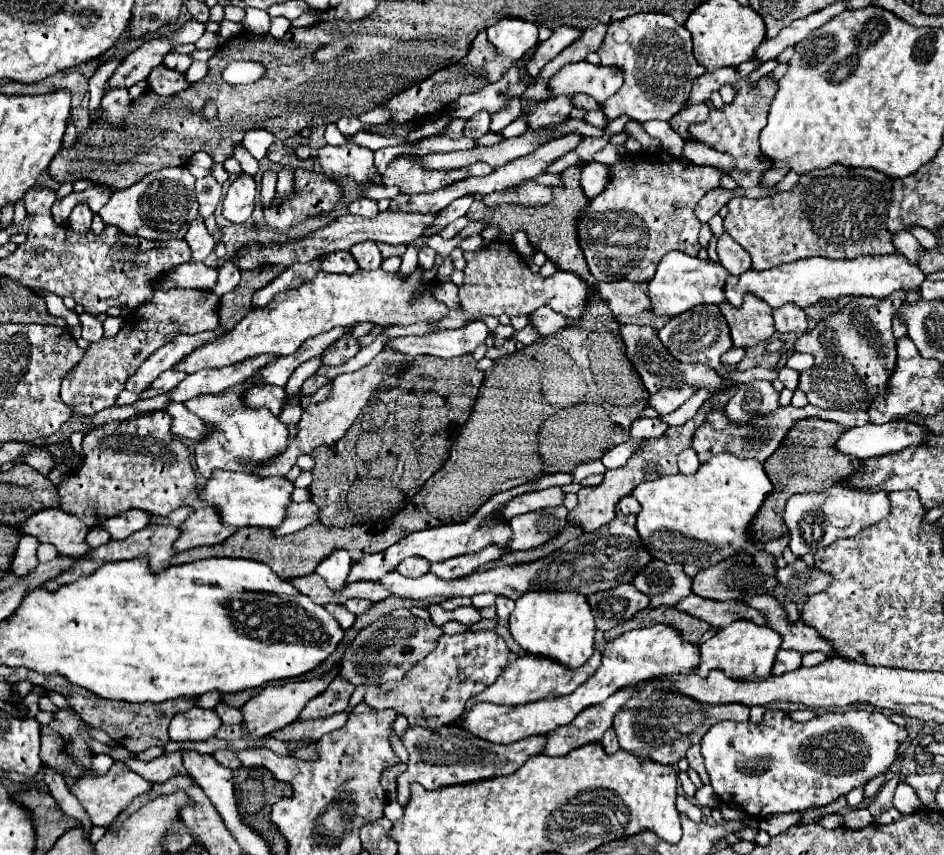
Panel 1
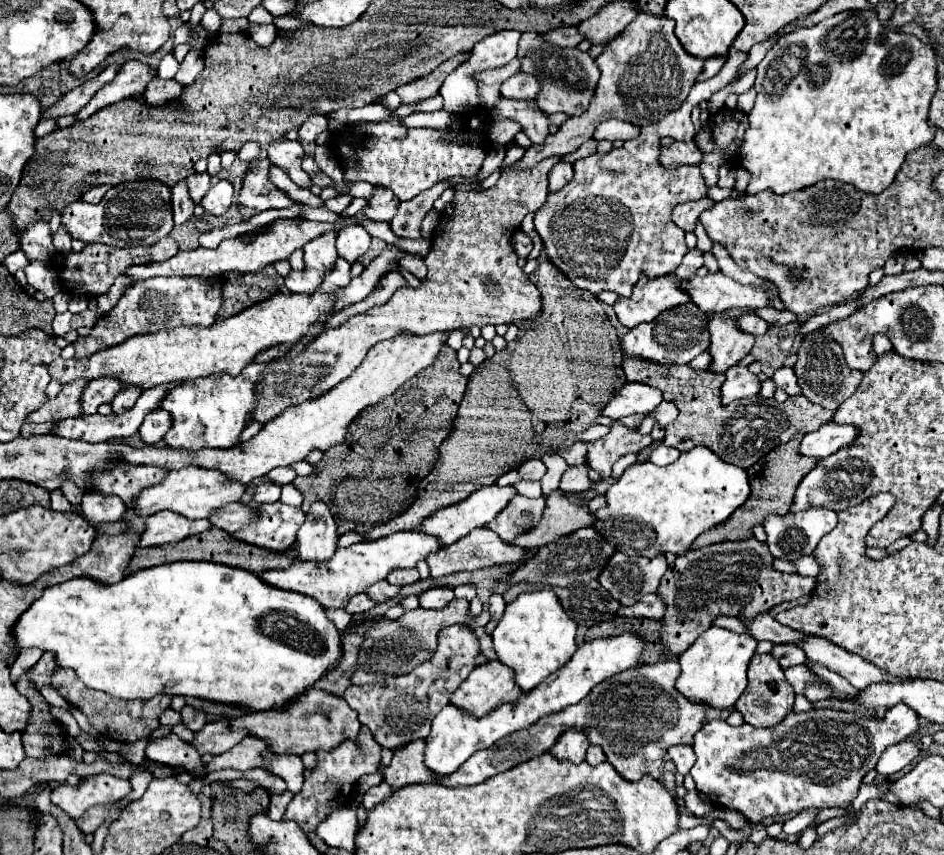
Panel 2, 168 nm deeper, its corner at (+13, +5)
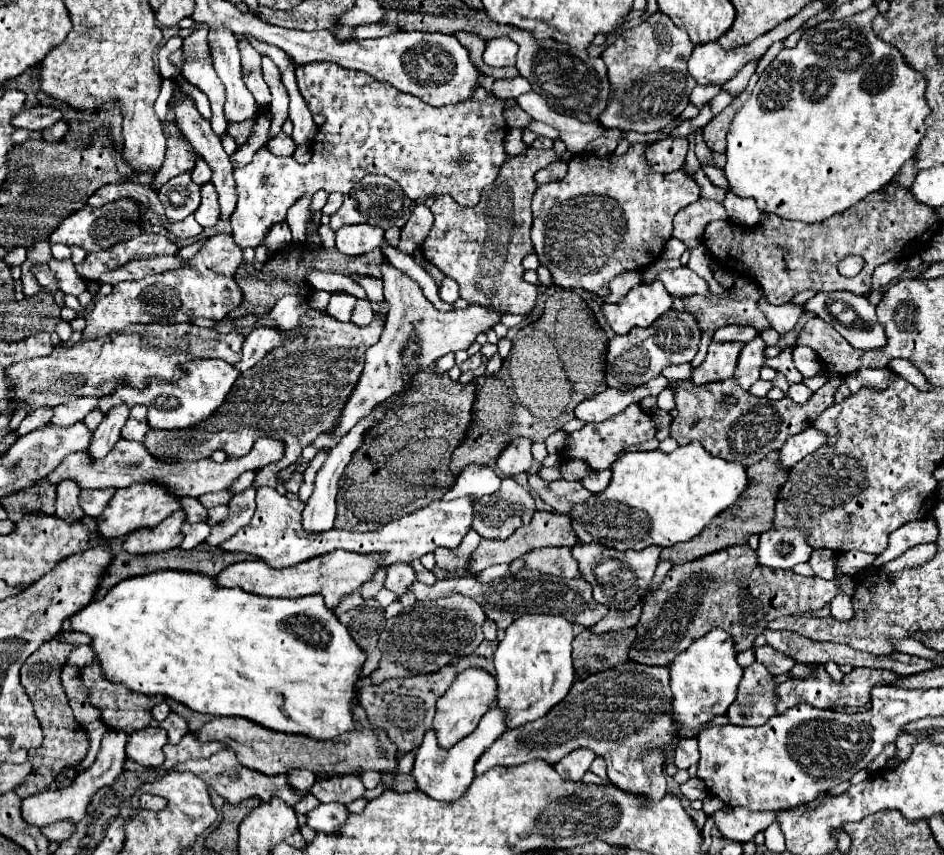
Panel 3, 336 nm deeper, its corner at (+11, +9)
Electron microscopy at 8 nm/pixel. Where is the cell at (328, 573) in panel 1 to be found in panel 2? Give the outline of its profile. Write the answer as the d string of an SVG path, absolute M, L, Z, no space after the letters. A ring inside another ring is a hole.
M315 501L305 513L305 523L297 533L299 559L301 561L323 561L335 553L337 545L337 523L323 501Z

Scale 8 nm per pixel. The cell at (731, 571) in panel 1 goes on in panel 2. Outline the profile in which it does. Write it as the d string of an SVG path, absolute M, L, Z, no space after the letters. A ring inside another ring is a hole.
M755 537L735 543L717 543L679 555L657 589L657 597L667 605L663 619L659 619L663 649L667 655L681 655L719 615L751 621L783 601L809 597L815 585L817 581L813 577L775 571L767 545Z

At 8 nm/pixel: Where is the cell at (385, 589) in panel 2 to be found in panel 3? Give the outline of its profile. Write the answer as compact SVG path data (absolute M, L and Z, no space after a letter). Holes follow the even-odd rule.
M521 569L515 575L505 575L501 579L495 579L489 585L477 583L475 577L443 579L431 587L427 587L419 581L413 581L413 585L407 589L407 593L413 593L421 601L439 599L439 597L447 597L447 595L455 595L455 593L467 595L467 597L475 599L485 609L487 617L493 619L497 623L497 627L501 627L501 629L507 629L507 625L523 613L565 615L571 623L577 623L577 625L589 629L597 621L601 621L601 617L605 617L605 613L609 613L609 609L605 605L593 601L593 589L591 589L589 581L585 581L581 575L575 577L573 581L565 581L561 577L551 577L551 575L543 575L537 571L525 571L525 569Z

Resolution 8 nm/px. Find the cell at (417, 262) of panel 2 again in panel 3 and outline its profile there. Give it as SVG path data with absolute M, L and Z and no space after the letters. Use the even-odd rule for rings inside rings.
M443 277L441 285L439 285L439 297L441 297L445 303L455 303L455 301L459 299L457 283L455 283L451 277Z

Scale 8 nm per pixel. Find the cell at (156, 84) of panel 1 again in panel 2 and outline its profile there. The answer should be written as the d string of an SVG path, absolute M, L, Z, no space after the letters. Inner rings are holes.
M155 77L147 89L145 89L145 99L149 101L149 105L153 107L167 107L175 101L179 101L183 95L183 87L177 81L163 81L159 77Z

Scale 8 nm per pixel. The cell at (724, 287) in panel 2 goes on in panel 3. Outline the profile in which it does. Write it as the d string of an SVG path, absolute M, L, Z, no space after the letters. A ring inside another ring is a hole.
M679 267L673 271L665 271L657 275L659 281L663 281L665 289L669 291L669 295L673 297L691 297L691 295L711 295L709 283L699 277L695 271L691 271L689 267Z

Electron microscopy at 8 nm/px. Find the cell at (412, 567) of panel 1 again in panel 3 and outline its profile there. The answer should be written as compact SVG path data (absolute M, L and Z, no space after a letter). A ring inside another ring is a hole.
M397 563L397 565L389 565L387 567L387 581L385 581L385 587L393 593L397 593L399 597L405 593L405 589L415 581L415 569L405 563Z

